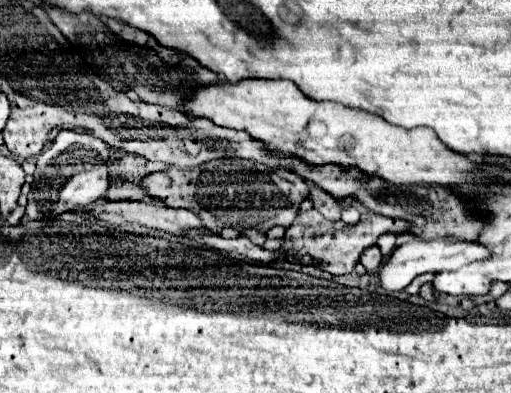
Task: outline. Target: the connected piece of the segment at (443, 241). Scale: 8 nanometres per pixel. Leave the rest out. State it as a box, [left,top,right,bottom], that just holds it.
[378,238,488,292]

